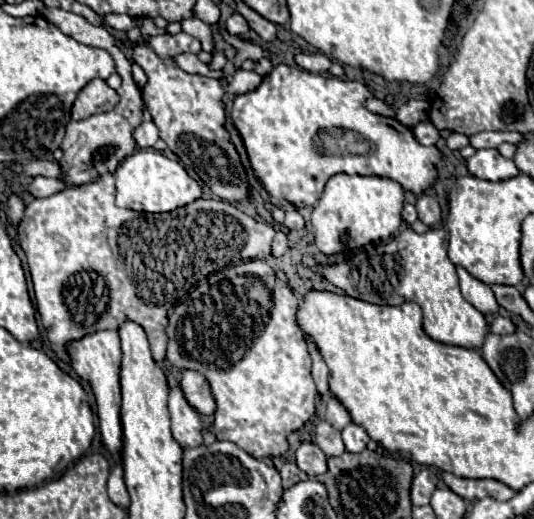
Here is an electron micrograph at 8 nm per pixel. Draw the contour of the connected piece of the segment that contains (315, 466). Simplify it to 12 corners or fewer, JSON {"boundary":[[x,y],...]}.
{"boundary":[[315,443],[297,451],[297,467],[307,475],[327,471],[327,457]]}

